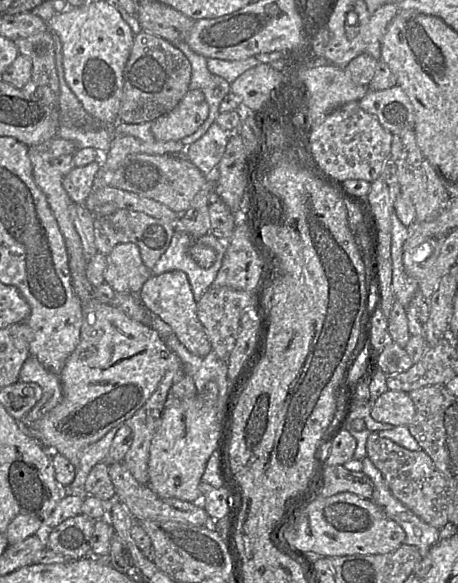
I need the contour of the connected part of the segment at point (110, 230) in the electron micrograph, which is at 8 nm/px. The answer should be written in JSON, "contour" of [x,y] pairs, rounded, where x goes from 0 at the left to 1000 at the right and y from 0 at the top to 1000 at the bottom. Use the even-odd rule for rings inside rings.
{"contour":[[[262,357],[231,370],[212,370],[205,381],[207,420],[216,434],[236,437],[262,417],[290,417],[301,422],[312,451],[332,461],[365,429],[382,400],[380,383],[325,370],[275,357]]]}

